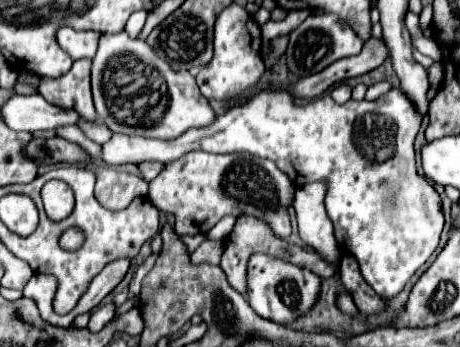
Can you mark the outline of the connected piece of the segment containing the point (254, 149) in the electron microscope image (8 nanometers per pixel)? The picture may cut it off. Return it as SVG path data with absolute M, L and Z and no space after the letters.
M392 88L390 92L386 92L386 96L380 96L372 102L348 100L346 104L336 104L326 94L308 102L306 106L296 106L288 92L264 90L248 104L230 108L226 114L218 116L208 128L192 128L176 140L152 140L142 136L114 134L106 144L102 144L102 162L110 166L144 160L156 160L166 164L192 150L206 150L216 154L248 152L252 156L272 160L282 172L288 174L292 182L330 182L328 212L340 248L356 258L362 278L374 288L376 294L396 296L412 278L412 274L432 256L440 242L444 226L440 194L416 170L414 138L420 126L420 112L412 108L408 96L404 96L404 92L400 92L398 88Z

